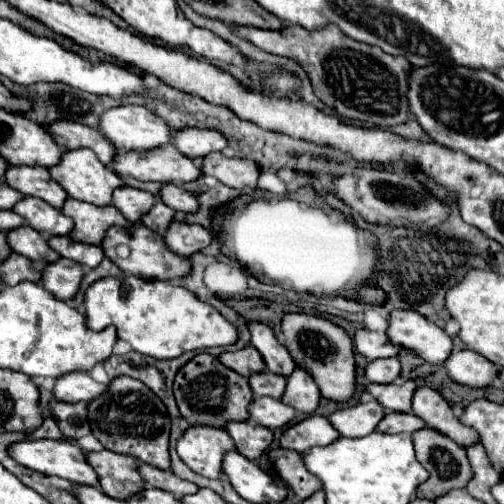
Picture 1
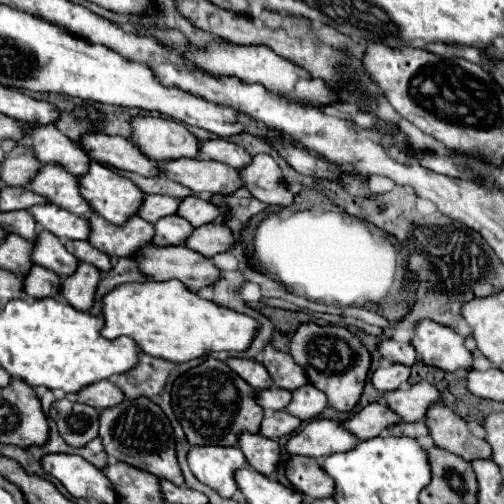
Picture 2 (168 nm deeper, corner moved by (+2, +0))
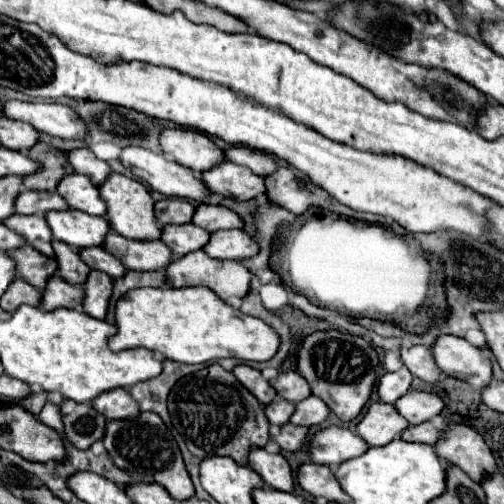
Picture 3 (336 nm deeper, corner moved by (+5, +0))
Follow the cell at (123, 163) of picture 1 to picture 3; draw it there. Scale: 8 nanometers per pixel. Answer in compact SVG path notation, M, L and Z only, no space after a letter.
M228 160L202 172L200 180L210 192L220 192L234 200L252 200L258 194L266 192L264 180L260 176Z

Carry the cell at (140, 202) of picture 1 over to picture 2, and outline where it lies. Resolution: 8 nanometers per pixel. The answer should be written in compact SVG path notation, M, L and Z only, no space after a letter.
M151 194L145 196L141 208L139 208L139 216L151 224L155 224L155 220L163 218L163 216L171 216L175 214L179 208L179 200L171 198L171 196L159 196L159 194Z

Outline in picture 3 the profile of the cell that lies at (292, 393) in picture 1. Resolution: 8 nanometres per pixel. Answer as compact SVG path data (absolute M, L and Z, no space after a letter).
M310 394L308 398L304 398L296 404L296 410L294 410L290 422L298 424L298 426L316 426L316 424L322 424L328 414L330 414L328 406L318 396Z

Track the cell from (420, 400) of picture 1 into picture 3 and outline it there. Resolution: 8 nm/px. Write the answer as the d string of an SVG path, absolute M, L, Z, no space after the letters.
M448 424L434 450L442 460L460 466L476 482L480 482L484 474L498 470L484 438L466 424Z

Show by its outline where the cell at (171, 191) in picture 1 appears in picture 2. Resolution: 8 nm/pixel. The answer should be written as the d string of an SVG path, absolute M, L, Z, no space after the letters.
M189 196L189 198L183 198L181 204L179 204L179 210L177 210L179 216L183 216L185 220L191 222L191 226L203 226L203 224L209 224L209 222L219 222L225 218L225 208L219 208L211 202L205 202L197 196Z

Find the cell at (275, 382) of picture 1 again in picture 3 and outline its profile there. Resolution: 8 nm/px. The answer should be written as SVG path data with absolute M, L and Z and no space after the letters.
M276 398L274 402L270 402L270 404L264 406L264 412L266 412L270 424L280 426L280 424L286 424L286 422L290 420L290 416L292 416L292 412L294 412L294 404L288 402L288 400Z

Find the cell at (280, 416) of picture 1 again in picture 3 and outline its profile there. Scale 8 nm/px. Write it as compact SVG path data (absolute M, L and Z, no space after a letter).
M290 422L282 424L280 426L280 432L276 436L272 436L270 440L274 444L278 444L282 450L288 450L288 452L296 452L304 446L306 442L306 434L308 434L308 428L304 426L294 426Z

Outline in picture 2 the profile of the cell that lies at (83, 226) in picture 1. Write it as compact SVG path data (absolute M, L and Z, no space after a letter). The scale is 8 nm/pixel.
M93 214L89 222L93 228L89 242L109 256L135 258L145 246L153 244L153 224L139 216L133 216L123 226L115 226L97 214Z

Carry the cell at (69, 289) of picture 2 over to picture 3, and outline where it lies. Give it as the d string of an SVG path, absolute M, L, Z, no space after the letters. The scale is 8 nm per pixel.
M92 270L86 278L86 284L82 284L84 300L82 308L86 314L94 318L104 318L108 310L108 300L112 294L112 278L108 274L102 274L100 270Z

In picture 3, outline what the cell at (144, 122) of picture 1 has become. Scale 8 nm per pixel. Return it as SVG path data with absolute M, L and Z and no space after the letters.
M178 126L162 128L158 140L160 140L162 152L168 158L176 160L178 164L190 168L196 174L224 160L222 150L216 148L212 140L198 130L178 128Z

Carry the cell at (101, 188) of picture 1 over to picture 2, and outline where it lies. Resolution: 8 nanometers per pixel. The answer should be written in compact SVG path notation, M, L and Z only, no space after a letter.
M91 162L89 172L81 176L81 196L89 200L91 208L107 222L123 226L137 214L145 194L125 176Z

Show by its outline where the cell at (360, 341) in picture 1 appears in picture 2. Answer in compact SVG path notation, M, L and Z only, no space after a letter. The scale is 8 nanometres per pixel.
M383 340L379 344L379 352L383 358L387 358L391 362L405 364L405 366L413 366L419 360L413 344L401 344L397 340Z

